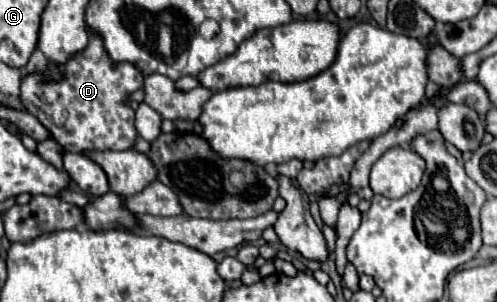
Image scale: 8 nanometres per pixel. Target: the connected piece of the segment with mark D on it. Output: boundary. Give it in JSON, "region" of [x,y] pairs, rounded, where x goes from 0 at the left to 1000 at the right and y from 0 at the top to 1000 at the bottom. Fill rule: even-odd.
{"region":[[[185,116],[173,169],[149,182],[141,209],[121,215],[129,242],[125,268],[89,268],[80,242],[52,248],[44,262],[44,341],[125,480],[129,500],[165,507],[173,493],[193,500],[249,500],[266,493],[274,467],[270,361],[254,348],[266,301],[286,295],[290,248],[262,209],[229,209],[209,156],[201,116]]]}

